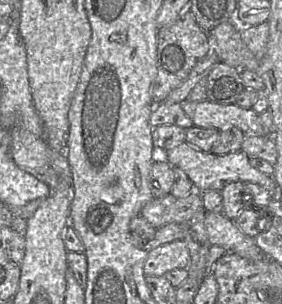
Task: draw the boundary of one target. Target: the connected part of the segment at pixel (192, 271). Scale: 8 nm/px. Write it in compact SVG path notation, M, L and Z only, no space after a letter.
M194 191L184 198L176 198L171 193L164 197L155 197L143 206L140 213L156 228L170 223L181 225L184 230L184 238L182 241L186 243L190 254L190 264L187 269L189 276L193 276L195 279L203 281L206 276L206 263L212 245L205 228L206 210L201 193Z

